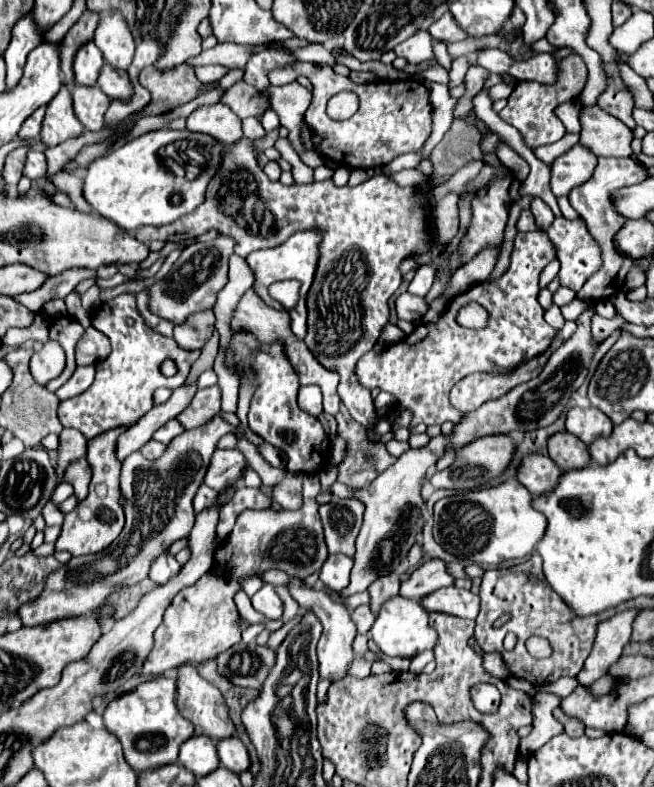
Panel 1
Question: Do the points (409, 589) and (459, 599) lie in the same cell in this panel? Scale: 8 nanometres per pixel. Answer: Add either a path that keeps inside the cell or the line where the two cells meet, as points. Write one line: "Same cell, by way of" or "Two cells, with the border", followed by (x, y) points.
Two cells, with the border (421, 603), (422, 598), (426, 598), (426, 596), (433, 594), (436, 590), (453, 585)

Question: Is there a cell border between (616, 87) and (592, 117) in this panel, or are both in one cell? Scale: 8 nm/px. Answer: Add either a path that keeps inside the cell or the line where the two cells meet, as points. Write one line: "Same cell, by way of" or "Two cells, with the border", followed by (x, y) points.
Two cells, with the border (597, 105), (604, 112), (611, 114), (614, 118), (628, 126), (628, 128), (632, 129)

